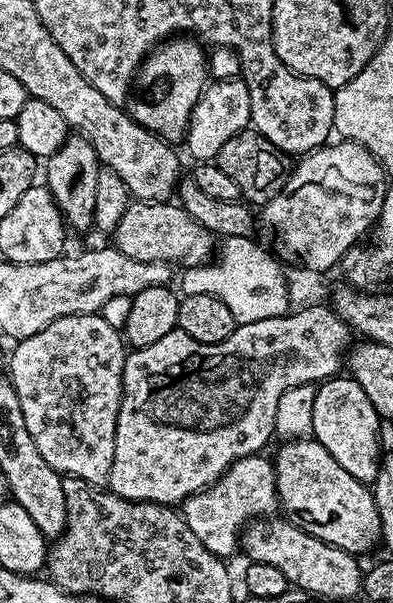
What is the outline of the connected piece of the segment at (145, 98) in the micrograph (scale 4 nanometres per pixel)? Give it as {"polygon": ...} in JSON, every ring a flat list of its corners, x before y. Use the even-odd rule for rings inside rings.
{"polygon":[[182,34,167,38,142,59,141,69,136,76,137,91,139,88,142,93,129,101,128,111,135,122,145,126,155,136,161,136,167,142,181,141,186,135,193,108,207,88,211,76,207,49,197,39]]}

